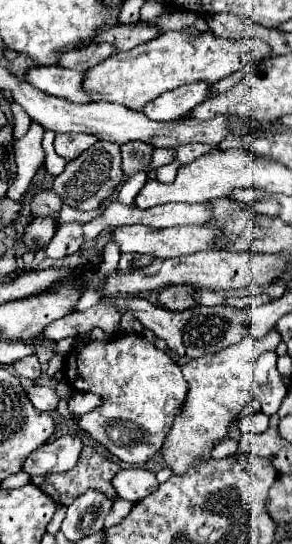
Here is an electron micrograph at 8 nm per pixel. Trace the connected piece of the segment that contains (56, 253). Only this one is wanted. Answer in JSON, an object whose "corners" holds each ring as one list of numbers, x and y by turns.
{"corners":[[78,221,72,223,62,223,58,231,54,233,54,239,46,247,46,255,52,259,62,259,66,255,72,255,80,249,84,237,82,237,82,225]]}

